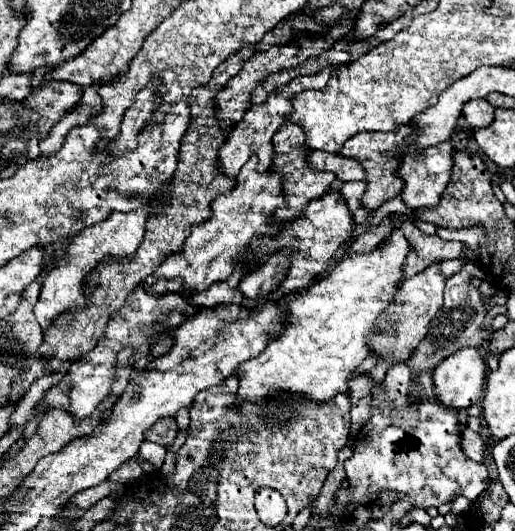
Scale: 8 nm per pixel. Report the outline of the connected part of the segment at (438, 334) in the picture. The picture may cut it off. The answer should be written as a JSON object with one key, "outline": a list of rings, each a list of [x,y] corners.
{"outline":[[[462,271],[452,275],[446,281],[442,309],[438,311],[438,315],[428,325],[426,337],[420,341],[416,351],[412,351],[410,359],[406,361],[406,365],[412,369],[412,373],[416,373],[416,375],[428,373],[440,361],[444,361],[446,357],[454,355],[458,349],[462,349],[462,347],[482,347],[486,341],[490,341],[492,329],[490,327],[488,329],[482,327],[484,317],[486,317],[486,307],[484,307],[486,301],[488,299],[482,299],[478,289],[470,281],[462,281]]]}

